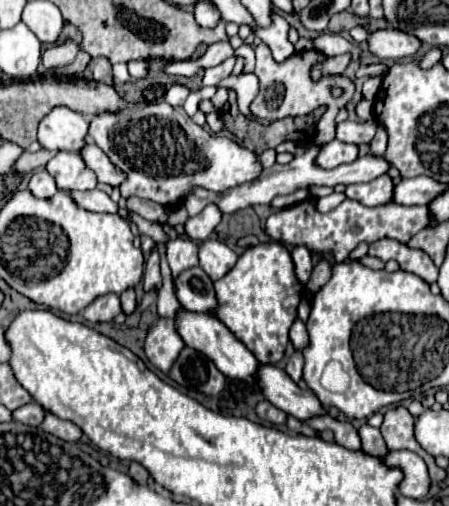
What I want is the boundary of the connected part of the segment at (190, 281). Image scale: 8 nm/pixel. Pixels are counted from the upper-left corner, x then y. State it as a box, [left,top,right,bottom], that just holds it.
[176,266,218,314]

